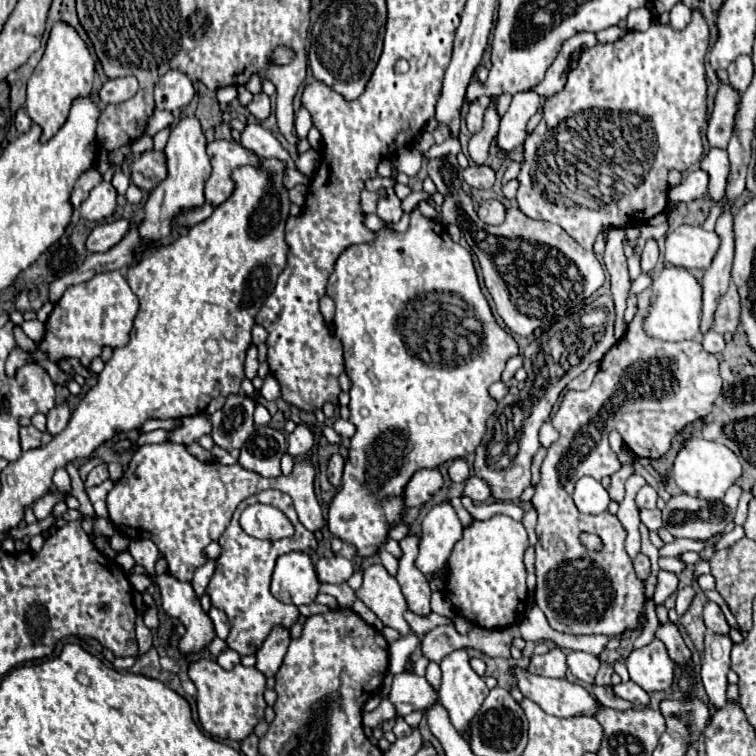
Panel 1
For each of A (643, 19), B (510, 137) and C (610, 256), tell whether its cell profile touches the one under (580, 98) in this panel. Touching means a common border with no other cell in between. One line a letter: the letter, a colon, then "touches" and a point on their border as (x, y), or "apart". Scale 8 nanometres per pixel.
A: touches (643, 30)
B: touches (524, 140)
C: touches (615, 227)

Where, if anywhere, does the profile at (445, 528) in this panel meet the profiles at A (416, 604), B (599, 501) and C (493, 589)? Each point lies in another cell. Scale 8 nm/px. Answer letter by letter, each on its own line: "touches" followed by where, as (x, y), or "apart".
A: touches (416, 558)
B: apart
C: touches (454, 545)

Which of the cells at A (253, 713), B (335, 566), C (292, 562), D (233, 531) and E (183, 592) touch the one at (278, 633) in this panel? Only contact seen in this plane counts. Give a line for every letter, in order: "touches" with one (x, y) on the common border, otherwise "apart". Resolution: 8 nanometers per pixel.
A: touches (260, 671)
B: apart
C: apart
D: touches (268, 635)
E: apart

